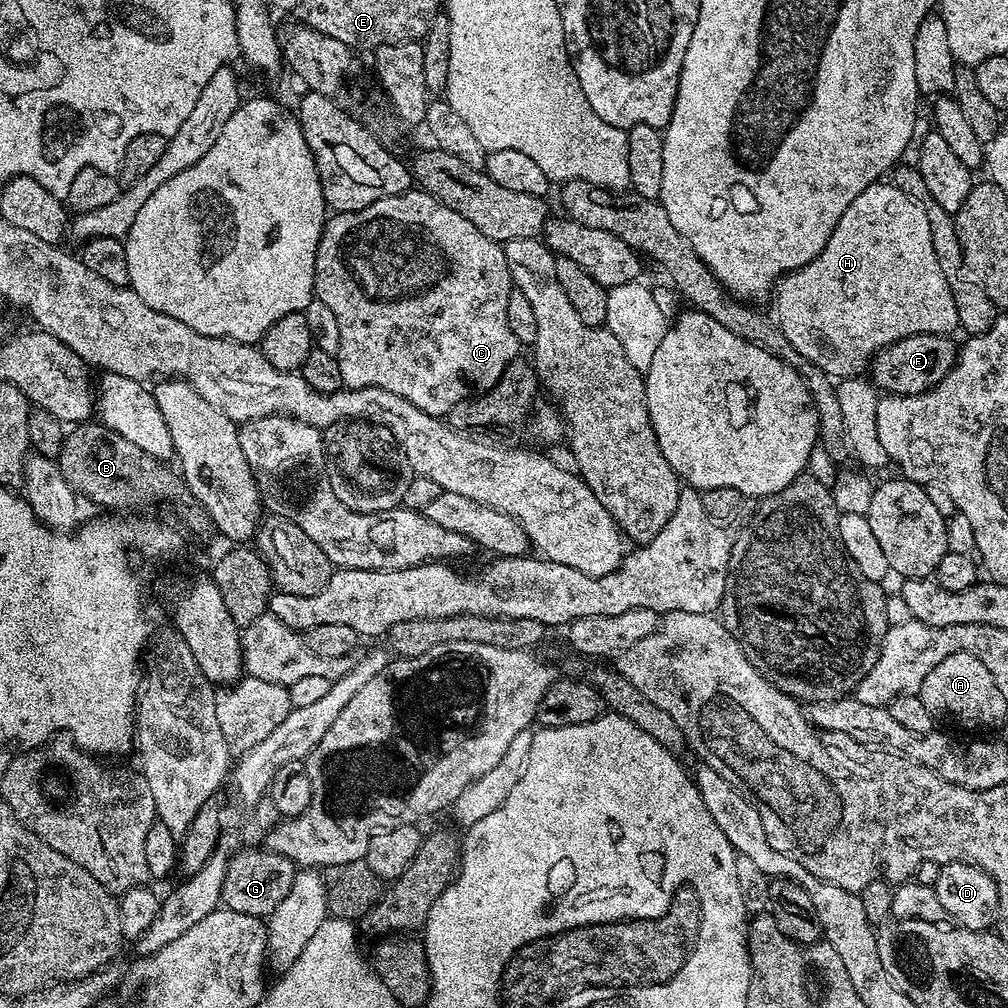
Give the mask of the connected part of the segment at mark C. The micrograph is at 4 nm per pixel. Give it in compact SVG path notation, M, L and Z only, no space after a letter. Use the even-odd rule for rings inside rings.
M409 190L401 196L384 196L378 202L357 212L338 212L327 217L324 233L316 247L316 283L314 296L323 307L332 311L338 326L340 348L335 358L341 370L344 388L381 388L406 398L414 406L431 416L447 417L448 411L458 402L473 394L487 392L500 380L511 360L517 359L518 341L510 330L508 300L514 291L512 275L504 257L503 247L497 241L486 238L474 222L466 222L462 214L454 214L450 206L442 206L429 192Z

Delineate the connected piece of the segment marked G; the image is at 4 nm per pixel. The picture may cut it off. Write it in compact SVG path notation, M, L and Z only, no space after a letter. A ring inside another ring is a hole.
M266 846L241 847L226 870L225 884L222 886L220 896L223 907L238 914L267 918L275 913L276 907L284 901L286 894L290 894L290 886L294 886L297 871L297 865L293 864L290 858Z

